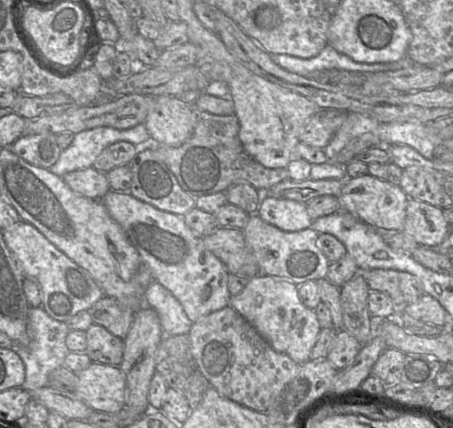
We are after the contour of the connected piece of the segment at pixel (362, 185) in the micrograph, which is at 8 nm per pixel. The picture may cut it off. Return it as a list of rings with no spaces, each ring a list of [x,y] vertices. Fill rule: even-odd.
[[[366,174],[357,178],[347,178],[337,198],[341,210],[352,214],[359,221],[374,228],[403,231],[409,197],[399,185]]]

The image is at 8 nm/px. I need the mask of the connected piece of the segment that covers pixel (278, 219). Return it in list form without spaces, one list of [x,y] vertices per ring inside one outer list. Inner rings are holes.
[[[263,193],[256,214],[263,221],[289,232],[306,229],[313,223],[305,203],[263,195]]]

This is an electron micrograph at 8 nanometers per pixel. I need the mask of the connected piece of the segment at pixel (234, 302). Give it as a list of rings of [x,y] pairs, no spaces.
[[[259,274],[250,278],[248,284],[239,294],[231,296],[229,306],[233,307],[242,315],[276,352],[287,355],[300,365],[310,359],[321,327],[315,310],[306,307],[302,303],[299,297],[298,287],[293,282],[282,278]]]

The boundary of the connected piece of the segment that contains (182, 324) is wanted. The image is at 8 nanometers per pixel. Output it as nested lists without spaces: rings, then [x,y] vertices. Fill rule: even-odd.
[[[157,281],[147,287],[145,304],[158,314],[165,335],[174,336],[190,332],[193,322],[172,293]]]

